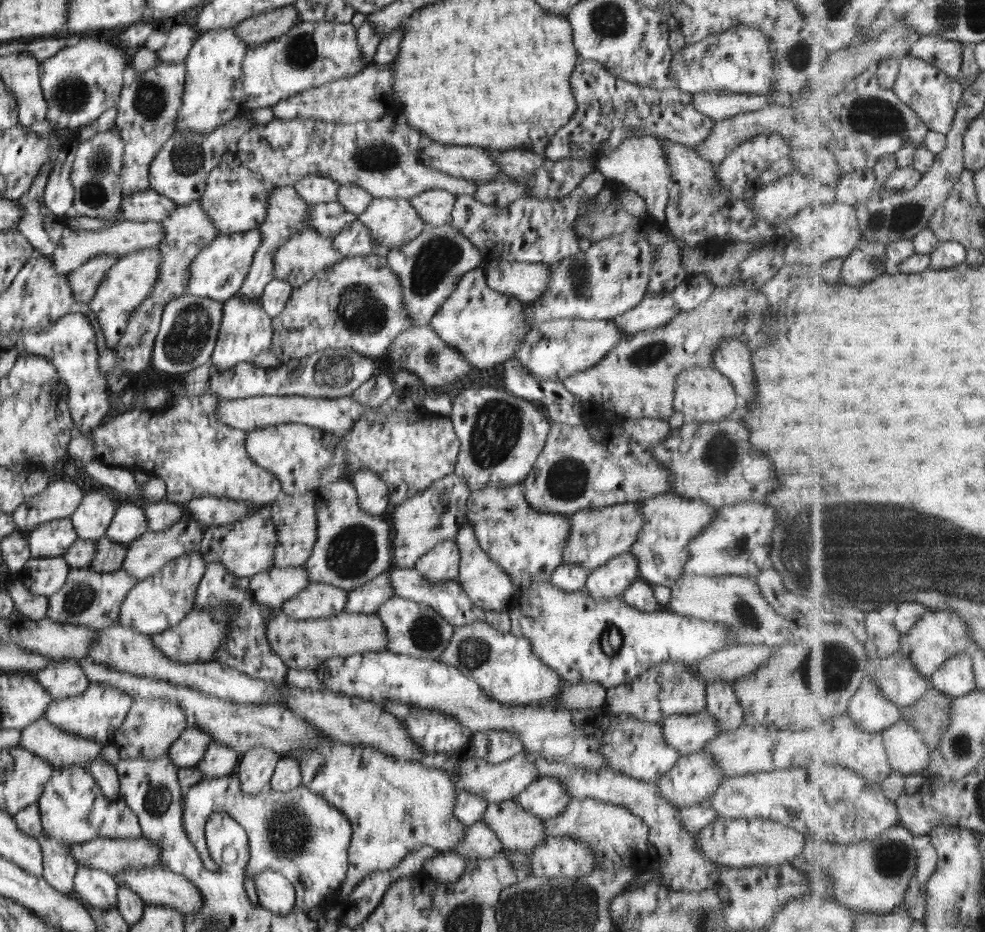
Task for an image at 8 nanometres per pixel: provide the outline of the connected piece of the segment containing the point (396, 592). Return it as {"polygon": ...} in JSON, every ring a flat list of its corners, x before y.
{"polygon":[[390,568,389,578,393,586,393,596,411,601,422,602,431,606,438,614,447,620,454,628,472,624,476,621,487,622,500,632,507,633,511,630,511,618,508,611,492,611,476,606,467,596,462,583,456,579,447,581,432,581,422,578,418,570]]}

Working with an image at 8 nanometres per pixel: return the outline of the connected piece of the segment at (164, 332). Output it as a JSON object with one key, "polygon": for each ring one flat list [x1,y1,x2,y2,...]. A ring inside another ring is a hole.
{"polygon":[[182,295,171,300,164,307,158,334,155,338,151,366,164,373,176,376,190,372,197,366,210,363,221,320,223,301,203,296]]}

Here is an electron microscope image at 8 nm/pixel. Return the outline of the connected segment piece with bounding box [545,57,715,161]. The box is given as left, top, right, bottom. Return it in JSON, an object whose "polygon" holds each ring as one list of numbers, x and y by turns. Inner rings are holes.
{"polygon":[[581,57,571,74,570,88,577,109,570,120,547,139,545,156,551,161,568,157,597,159,622,144,631,130,645,130,650,136,694,149,707,139,715,123,694,108,690,93,678,88,654,89,626,82,599,62]]}

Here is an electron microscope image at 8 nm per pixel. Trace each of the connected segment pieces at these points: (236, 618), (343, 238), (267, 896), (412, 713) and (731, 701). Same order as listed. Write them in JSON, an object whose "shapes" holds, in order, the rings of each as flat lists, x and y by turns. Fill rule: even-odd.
{"shapes":[[[210,562,208,566,205,566,205,570,195,594,193,609,210,609,213,612,216,607,222,607,231,616,229,634,211,661,220,661,223,665,230,666,231,669,267,682,279,683,285,680,288,668,278,654,272,650,267,639,267,620,273,610,255,603,247,589,241,589,238,586,238,578,230,575,222,564]],[[358,219,352,222,350,227,346,227,340,234,333,237,333,245,345,257,379,254,379,251,383,251,366,226]],[[266,869,255,876,259,907,276,915,288,915,294,909,295,888,285,875]],[[390,697,381,701,388,701,383,710,402,722,425,753,456,751,473,736,473,732,452,715,409,707]],[[715,680,706,685,706,712,719,724,719,734,735,731,744,724,742,705,733,689,733,682]]]}

